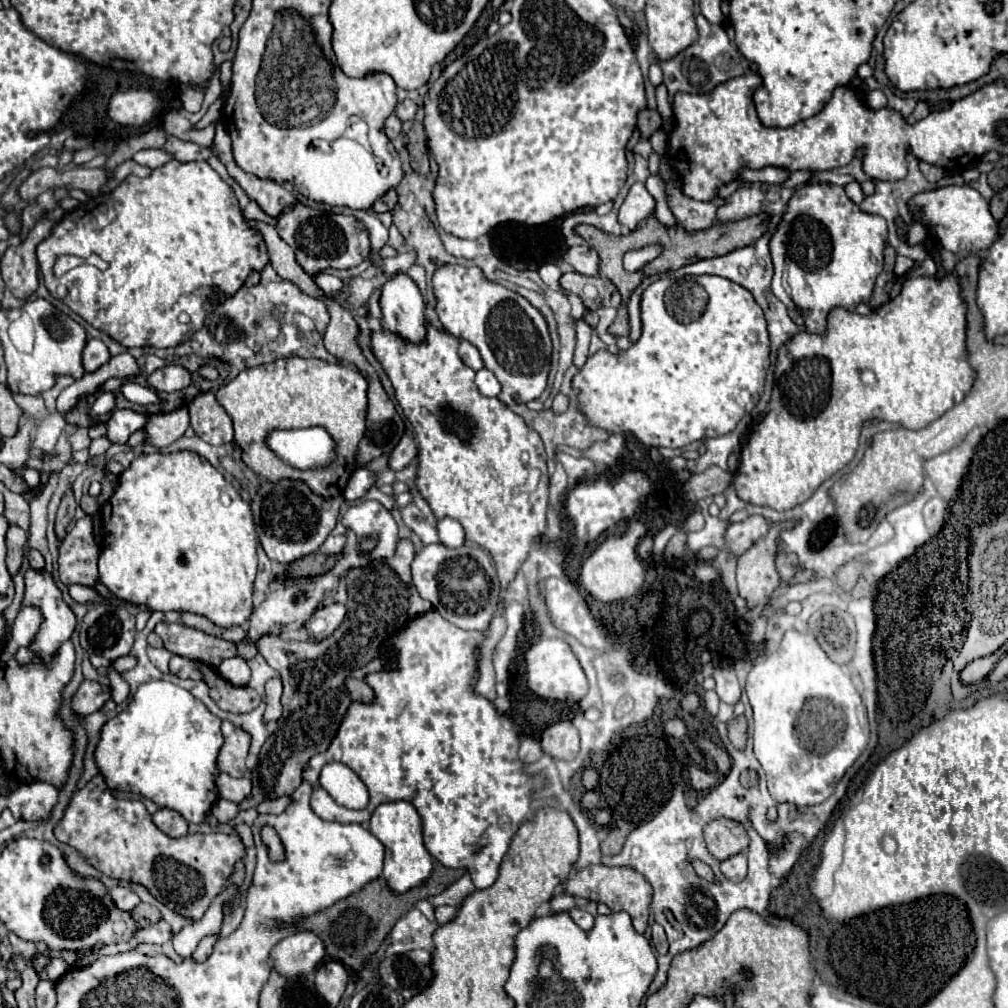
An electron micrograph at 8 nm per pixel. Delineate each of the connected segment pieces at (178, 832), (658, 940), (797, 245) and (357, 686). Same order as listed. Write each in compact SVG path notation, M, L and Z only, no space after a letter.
M161 807L155 815L153 815L153 823L167 835L171 837L183 837L187 835L187 821L173 809Z
M653 923L651 933L653 933L653 935L651 935L651 941L653 941L655 949L657 949L661 955L665 955L665 953L667 953L667 949L669 949L669 945L667 945L667 937L665 937L663 927L661 927L659 923Z
M815 183L815 185L801 185L793 193L787 203L787 209L781 217L779 227L775 229L769 249L775 267L773 275L773 291L779 297L779 285L789 287L789 299L797 305L805 319L805 327L809 333L823 335L827 331L827 315L835 307L843 307L847 311L855 311L859 303L869 303L875 279L883 269L883 249L887 241L887 225L885 219L879 215L871 215L861 211L843 191L839 185L831 183Z
M347 677L345 687L347 687L353 701L369 701L369 697L373 697L373 691L363 681L359 681L355 677Z

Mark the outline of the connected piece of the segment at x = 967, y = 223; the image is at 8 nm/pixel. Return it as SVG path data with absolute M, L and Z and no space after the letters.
M947 185L931 191L921 191L913 195L907 203L915 221L923 223L927 231L931 231L943 249L963 255L987 249L999 235L997 221L991 217L987 201L981 197L977 189L971 185Z

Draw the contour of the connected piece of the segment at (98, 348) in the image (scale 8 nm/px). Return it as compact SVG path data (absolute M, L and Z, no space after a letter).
M89 339L83 349L83 367L87 373L97 371L101 365L105 365L111 359L107 345L101 339Z

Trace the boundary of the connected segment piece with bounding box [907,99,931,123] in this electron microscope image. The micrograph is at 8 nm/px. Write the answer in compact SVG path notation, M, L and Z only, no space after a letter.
M919 99L919 101L917 101L915 111L913 111L913 113L907 117L907 121L909 121L909 123L915 123L915 121L919 121L919 119L927 117L927 115L929 115L929 111L931 111L929 103L927 103L927 101L923 101L923 99Z

